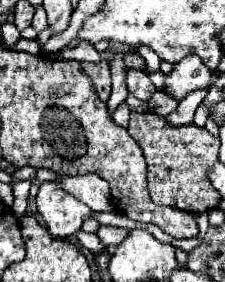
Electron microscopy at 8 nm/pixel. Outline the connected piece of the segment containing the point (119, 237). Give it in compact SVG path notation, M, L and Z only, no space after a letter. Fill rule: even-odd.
M101 225L96 232L99 239L110 249L114 249L128 235L128 229Z

